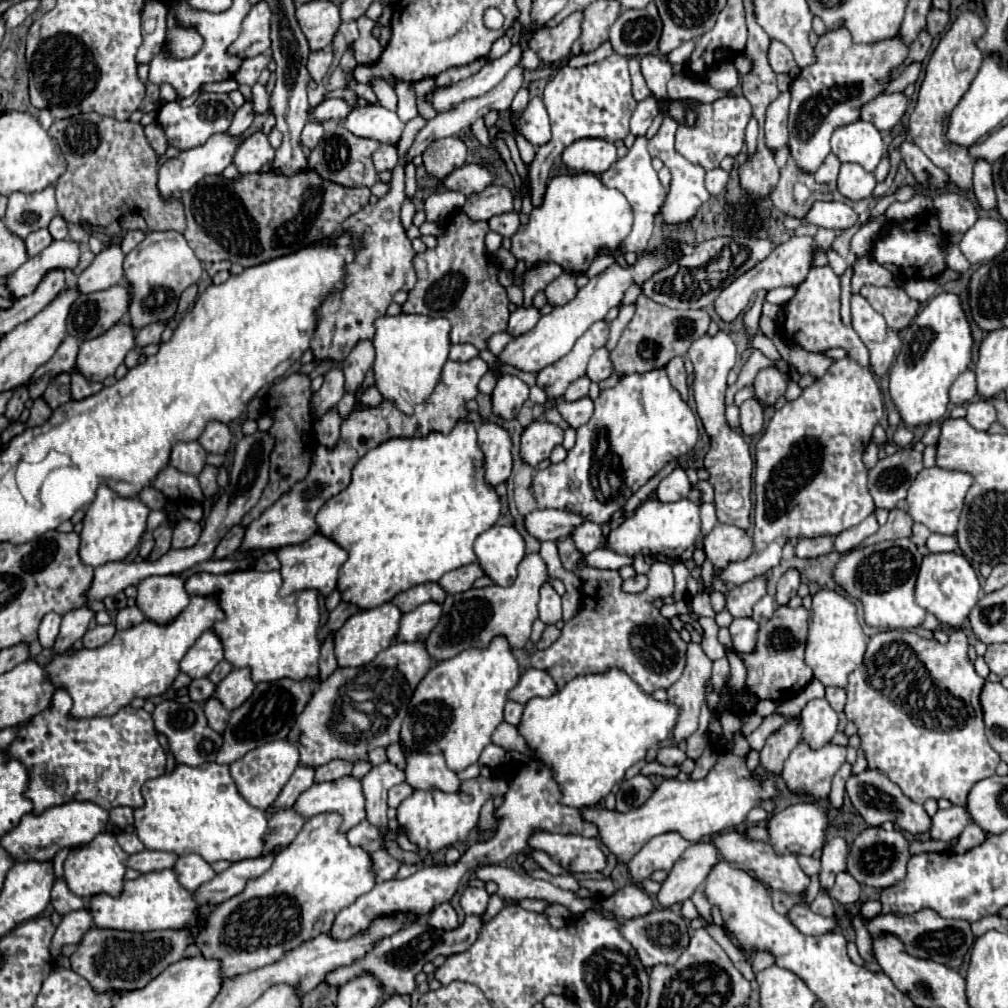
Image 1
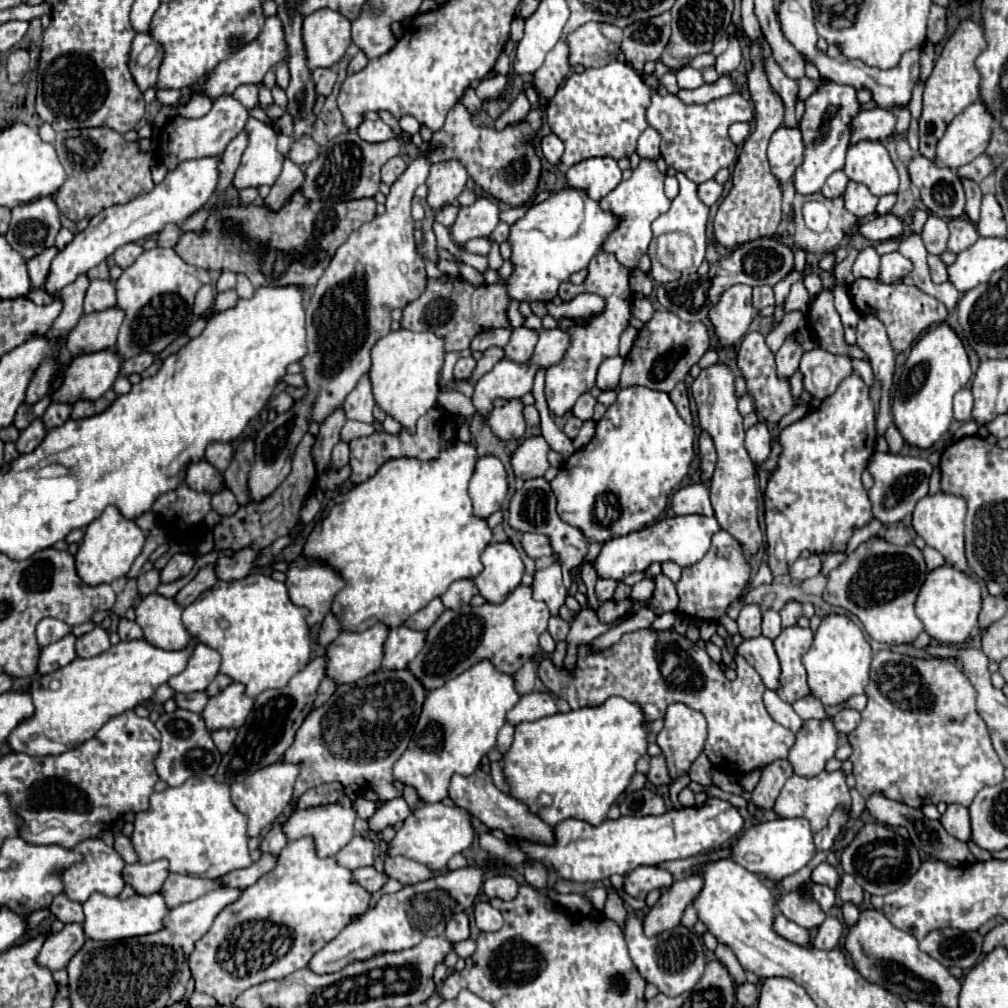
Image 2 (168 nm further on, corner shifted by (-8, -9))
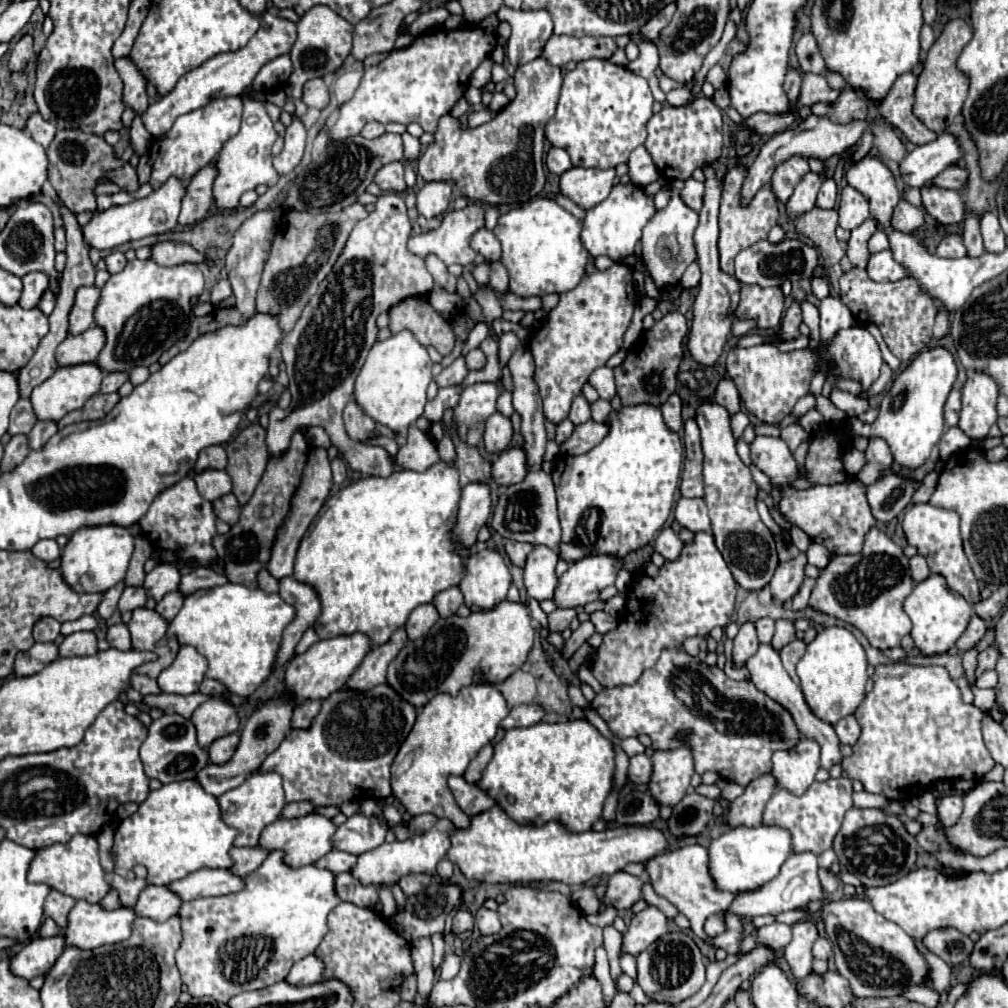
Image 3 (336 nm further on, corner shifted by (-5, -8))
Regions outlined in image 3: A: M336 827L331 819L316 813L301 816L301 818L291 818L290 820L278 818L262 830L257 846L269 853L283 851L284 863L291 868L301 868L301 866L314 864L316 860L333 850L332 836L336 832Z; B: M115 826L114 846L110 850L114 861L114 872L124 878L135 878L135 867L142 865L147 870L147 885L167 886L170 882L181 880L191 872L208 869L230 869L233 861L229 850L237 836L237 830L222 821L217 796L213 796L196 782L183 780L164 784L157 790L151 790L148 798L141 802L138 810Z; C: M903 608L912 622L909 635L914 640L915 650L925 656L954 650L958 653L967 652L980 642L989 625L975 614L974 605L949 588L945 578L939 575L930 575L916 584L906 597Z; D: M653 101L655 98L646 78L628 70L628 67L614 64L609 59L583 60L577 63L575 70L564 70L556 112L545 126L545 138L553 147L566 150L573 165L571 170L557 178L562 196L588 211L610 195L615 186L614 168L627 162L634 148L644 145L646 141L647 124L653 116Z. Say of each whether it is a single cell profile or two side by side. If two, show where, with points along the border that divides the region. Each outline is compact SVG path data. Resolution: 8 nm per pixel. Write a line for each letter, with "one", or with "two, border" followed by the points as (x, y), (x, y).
A: one
B: one
C: two, border (974, 614), (970, 617), (965, 629), (955, 641), (955, 649)
D: two, border (573, 167), (580, 165), (598, 169), (613, 168)

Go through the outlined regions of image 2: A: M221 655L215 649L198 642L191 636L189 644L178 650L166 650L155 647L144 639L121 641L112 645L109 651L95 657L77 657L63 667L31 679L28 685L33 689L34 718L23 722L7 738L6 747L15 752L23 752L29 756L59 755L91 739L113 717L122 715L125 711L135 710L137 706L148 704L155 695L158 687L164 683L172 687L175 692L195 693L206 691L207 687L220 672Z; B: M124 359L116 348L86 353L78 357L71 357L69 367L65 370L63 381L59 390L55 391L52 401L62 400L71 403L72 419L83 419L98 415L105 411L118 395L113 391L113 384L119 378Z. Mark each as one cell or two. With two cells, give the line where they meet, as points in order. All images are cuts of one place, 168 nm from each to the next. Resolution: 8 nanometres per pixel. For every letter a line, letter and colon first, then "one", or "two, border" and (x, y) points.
A: two, border (198, 642), (194, 646), (184, 669), (175, 674), (168, 682)
B: two, border (112, 388), (94, 400), (77, 399), (71, 403)

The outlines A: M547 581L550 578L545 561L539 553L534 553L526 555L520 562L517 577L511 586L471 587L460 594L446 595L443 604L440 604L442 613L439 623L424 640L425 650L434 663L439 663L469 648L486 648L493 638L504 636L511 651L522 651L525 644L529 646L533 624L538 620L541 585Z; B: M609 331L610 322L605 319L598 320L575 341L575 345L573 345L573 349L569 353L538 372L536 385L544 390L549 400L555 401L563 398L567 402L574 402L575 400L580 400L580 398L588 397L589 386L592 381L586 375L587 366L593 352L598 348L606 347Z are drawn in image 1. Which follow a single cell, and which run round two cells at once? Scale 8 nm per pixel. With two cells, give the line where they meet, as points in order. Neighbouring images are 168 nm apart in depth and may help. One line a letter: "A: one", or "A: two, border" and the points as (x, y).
A: one
B: two, border (585, 375), (578, 377), (564, 391), (563, 397)

